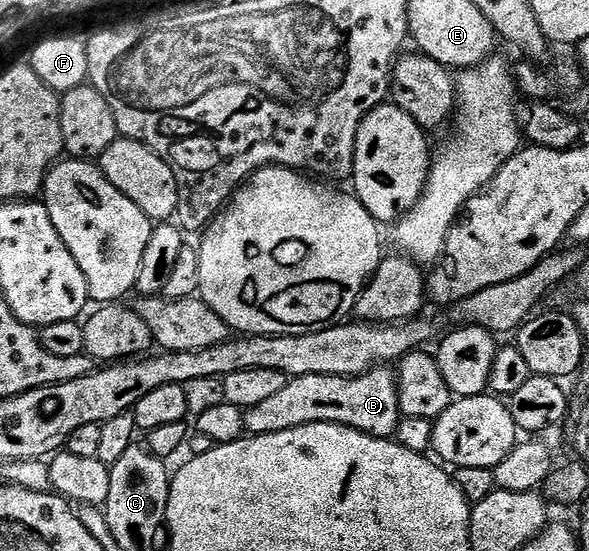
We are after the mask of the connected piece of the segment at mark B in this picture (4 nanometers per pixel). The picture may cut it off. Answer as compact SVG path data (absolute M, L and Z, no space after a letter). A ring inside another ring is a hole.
M377 368L359 374L356 378L343 378L342 376L289 378L282 392L277 392L275 396L269 396L263 404L254 404L254 408L244 411L244 429L249 435L269 434L270 432L286 432L286 428L298 428L315 422L333 422L339 426L361 430L363 434L369 434L375 438L392 438L401 417L396 375L391 369Z

